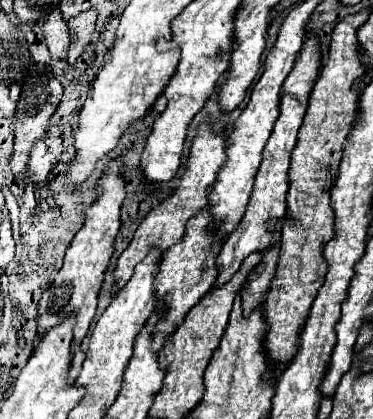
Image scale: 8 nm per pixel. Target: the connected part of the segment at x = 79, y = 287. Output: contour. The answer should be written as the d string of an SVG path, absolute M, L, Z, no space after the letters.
M111 161L107 165L107 171L99 181L99 199L87 209L87 219L85 219L83 229L75 235L71 247L65 253L65 263L63 263L61 271L57 273L51 287L43 291L41 301L39 301L39 315L37 315L37 337L39 339L51 327L59 325L63 317L75 315L73 353L79 351L79 345L85 339L85 335L89 331L89 325L95 317L97 293L101 289L105 269L107 269L111 253L113 253L113 241L119 233L119 225L121 225L119 211L121 211L121 203L125 199L125 181L119 175L119 169L121 169L119 161Z

